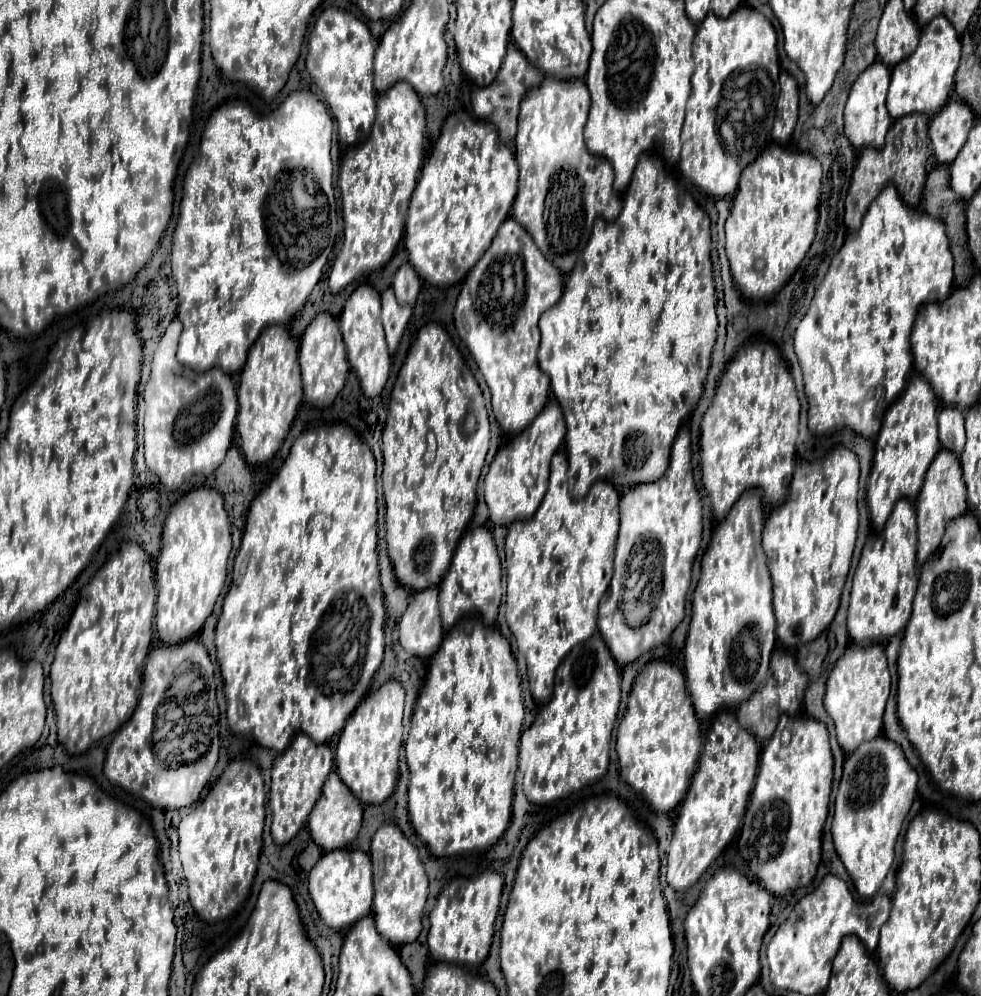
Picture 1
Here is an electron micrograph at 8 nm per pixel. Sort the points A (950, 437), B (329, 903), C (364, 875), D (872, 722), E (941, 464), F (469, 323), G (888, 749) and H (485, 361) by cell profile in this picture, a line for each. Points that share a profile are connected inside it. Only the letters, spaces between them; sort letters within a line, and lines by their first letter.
A
B C
D
E
F H
G

